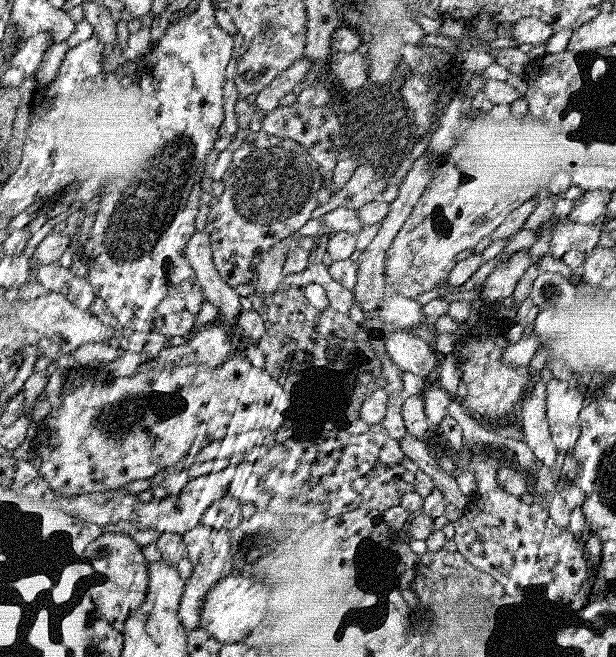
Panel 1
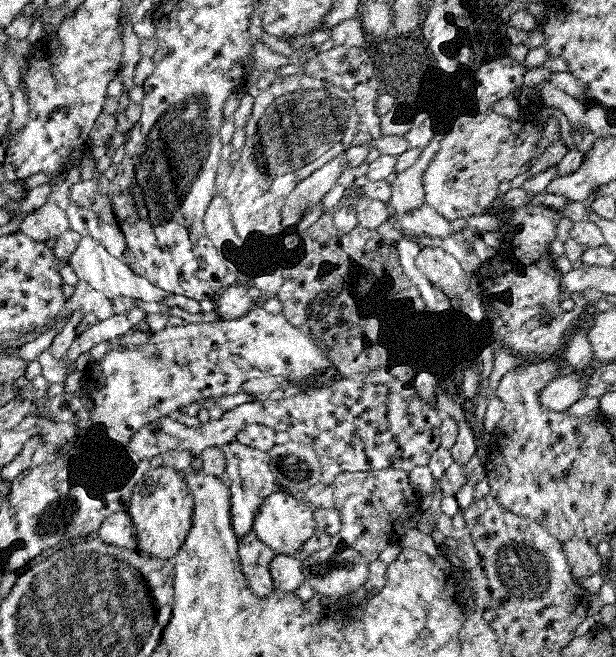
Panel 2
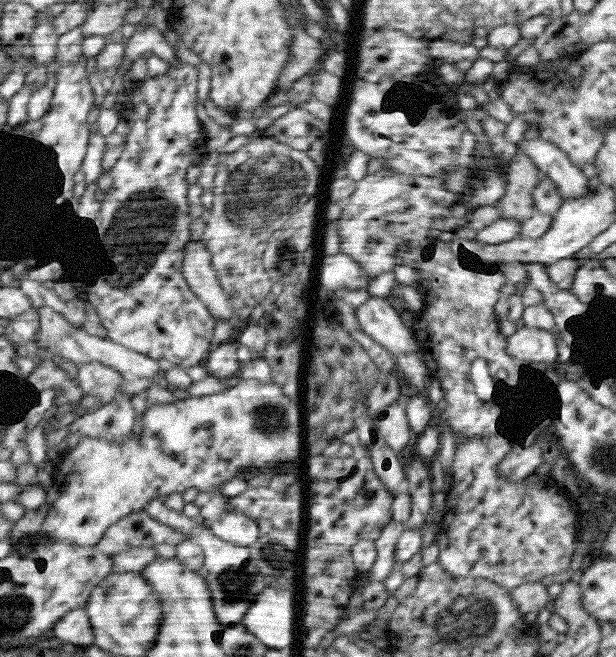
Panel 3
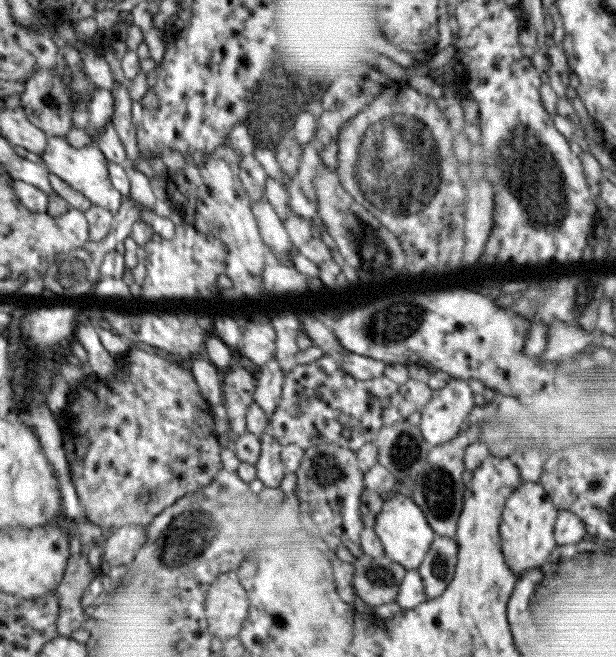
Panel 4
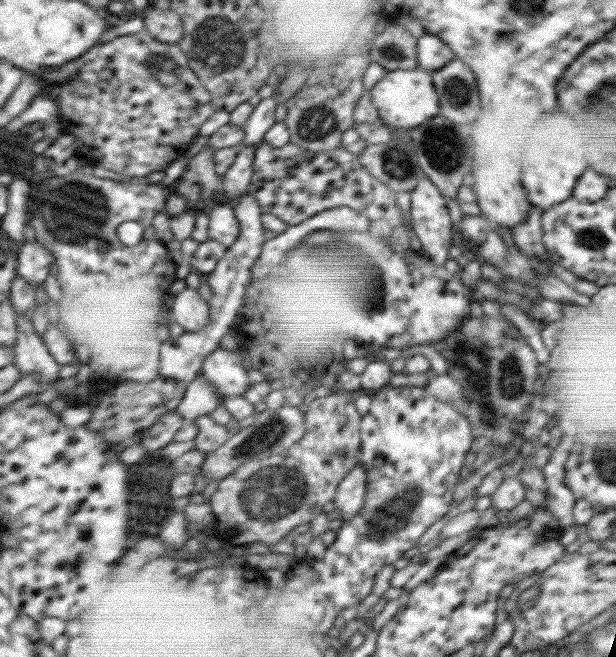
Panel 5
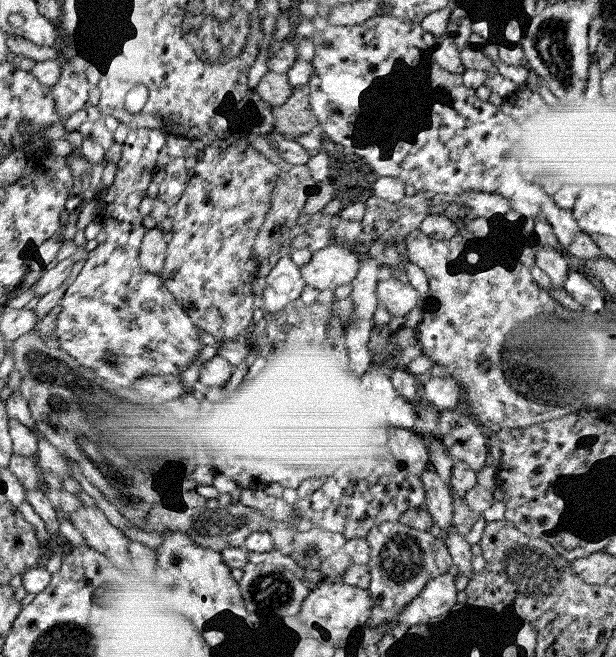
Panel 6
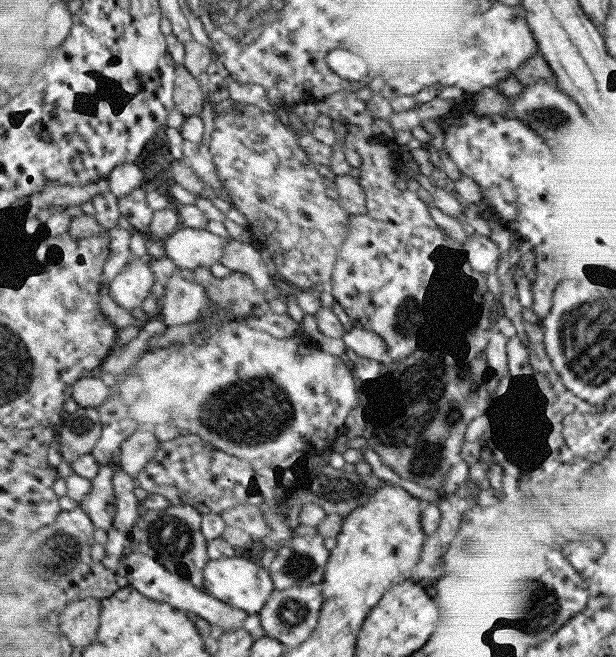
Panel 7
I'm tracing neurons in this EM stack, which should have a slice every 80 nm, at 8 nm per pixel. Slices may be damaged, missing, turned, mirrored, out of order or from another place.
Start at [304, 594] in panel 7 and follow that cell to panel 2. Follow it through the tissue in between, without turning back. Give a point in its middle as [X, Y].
[257, 556]

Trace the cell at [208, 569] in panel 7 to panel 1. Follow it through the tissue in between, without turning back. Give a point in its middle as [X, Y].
[233, 609]

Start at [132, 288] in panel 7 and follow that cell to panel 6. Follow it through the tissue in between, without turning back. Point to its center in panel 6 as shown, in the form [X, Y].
[400, 299]

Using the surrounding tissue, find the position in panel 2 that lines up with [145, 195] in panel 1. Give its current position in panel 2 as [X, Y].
[167, 154]

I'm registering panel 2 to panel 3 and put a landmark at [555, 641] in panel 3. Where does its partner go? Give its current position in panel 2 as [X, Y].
[606, 612]

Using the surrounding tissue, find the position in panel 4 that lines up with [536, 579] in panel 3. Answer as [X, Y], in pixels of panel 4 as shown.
[116, 527]

